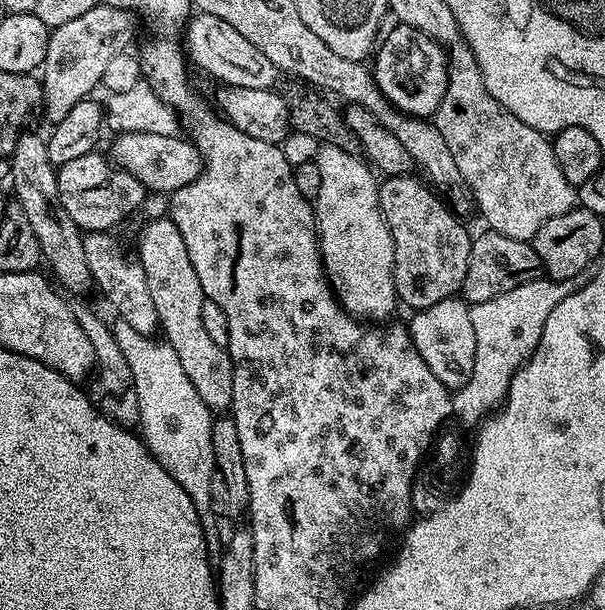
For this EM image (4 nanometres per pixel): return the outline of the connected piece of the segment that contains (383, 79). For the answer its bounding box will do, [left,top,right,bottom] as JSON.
[372,24,448,119]

